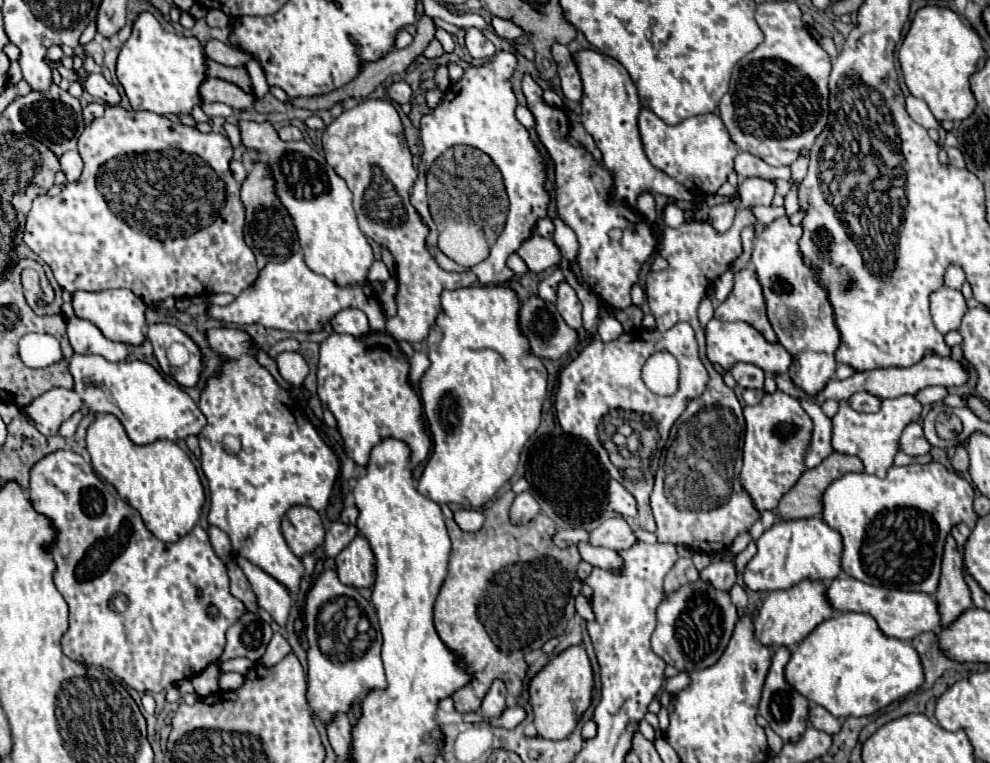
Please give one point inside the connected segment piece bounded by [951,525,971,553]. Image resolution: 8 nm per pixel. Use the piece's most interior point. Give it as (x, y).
(961, 532)

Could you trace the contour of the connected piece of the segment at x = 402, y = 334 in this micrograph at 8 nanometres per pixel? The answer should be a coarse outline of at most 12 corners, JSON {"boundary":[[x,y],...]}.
{"boundary":[[367,99],[323,131],[359,229],[395,257],[395,341],[427,339],[443,271],[409,203],[417,179],[399,113]]}

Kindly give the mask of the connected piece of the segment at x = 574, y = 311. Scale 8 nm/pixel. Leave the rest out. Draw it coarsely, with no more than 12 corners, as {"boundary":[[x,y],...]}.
{"boundary":[[567,281],[557,289],[557,311],[571,329],[581,327],[581,301]]}

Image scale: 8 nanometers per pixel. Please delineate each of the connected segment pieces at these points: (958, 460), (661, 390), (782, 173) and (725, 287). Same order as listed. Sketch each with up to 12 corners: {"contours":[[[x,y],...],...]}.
{"contours":[[[957,445],[951,465],[959,473],[969,469],[969,455]],[[657,351],[641,377],[653,393],[673,395],[679,365],[671,353]],[[737,153],[735,173],[769,181],[791,179],[789,167],[769,167],[751,153]],[[733,271],[715,281],[715,299],[721,303],[733,287]]]}

